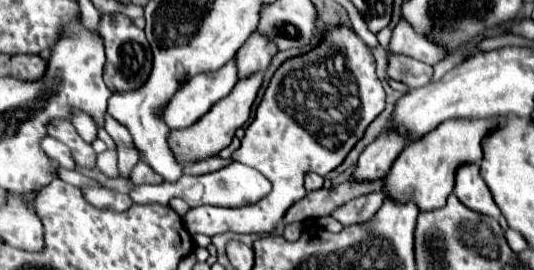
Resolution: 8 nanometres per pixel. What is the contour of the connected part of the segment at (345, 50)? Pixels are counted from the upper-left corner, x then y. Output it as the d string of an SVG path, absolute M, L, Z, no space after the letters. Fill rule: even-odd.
M328 25L326 33L322 35L320 43L312 47L310 51L286 59L270 79L268 89L264 91L264 97L256 109L254 121L248 123L246 135L242 139L240 149L232 153L234 161L240 161L248 167L258 169L270 183L272 191L268 197L260 199L254 205L246 205L240 209L220 209L220 207L194 207L184 215L186 229L194 233L270 233L278 225L278 221L284 217L286 209L294 205L298 199L306 195L304 189L304 175L308 171L320 173L322 177L328 175L332 169L336 169L344 157L350 153L350 149L356 145L358 139L362 139L366 127L378 117L378 113L384 109L384 89L376 75L376 59L372 57L366 43L348 27L348 25Z

